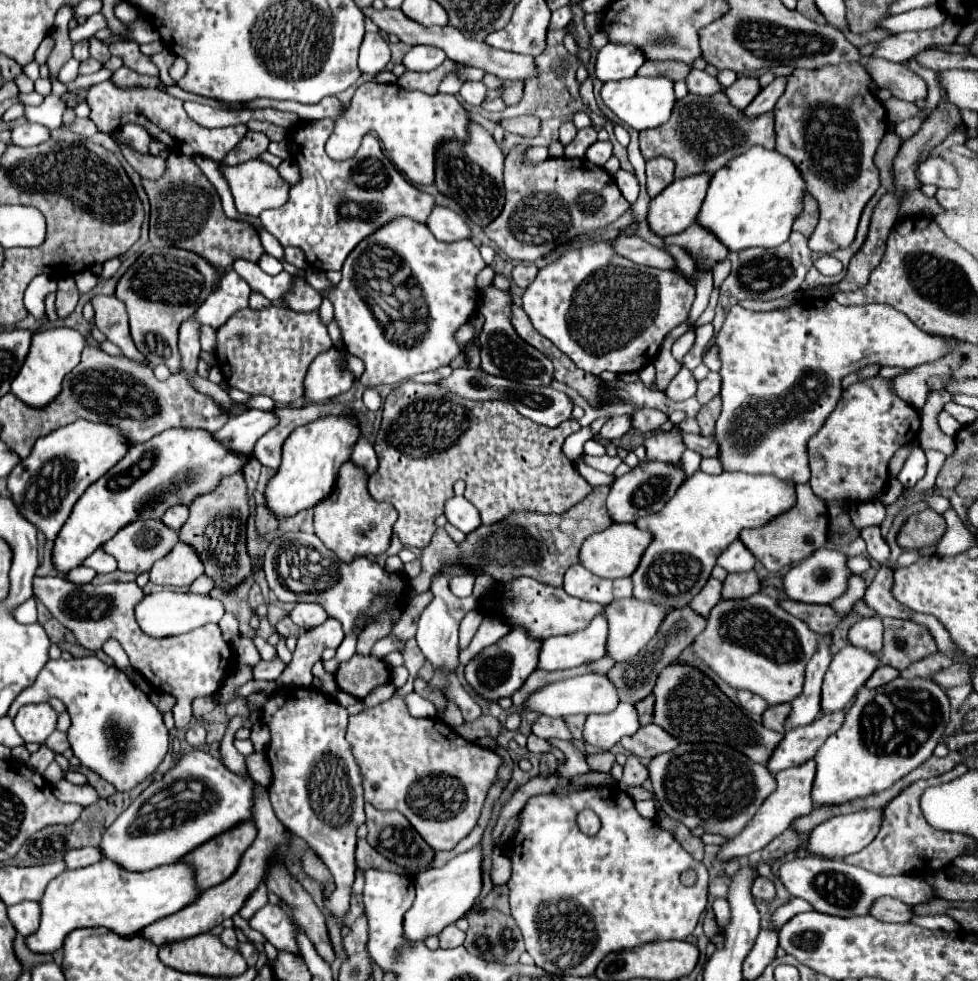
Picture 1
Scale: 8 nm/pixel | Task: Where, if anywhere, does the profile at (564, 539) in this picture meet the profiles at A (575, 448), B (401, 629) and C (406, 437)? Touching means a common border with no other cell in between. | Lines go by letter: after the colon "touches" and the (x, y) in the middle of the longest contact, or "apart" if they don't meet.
A: apart
B: touches (415, 596)
C: touches (538, 512)

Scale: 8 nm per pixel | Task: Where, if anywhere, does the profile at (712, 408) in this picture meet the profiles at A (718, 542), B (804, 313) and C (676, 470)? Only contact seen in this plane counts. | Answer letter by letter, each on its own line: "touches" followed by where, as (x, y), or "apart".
A: apart
B: touches (719, 414)
C: apart

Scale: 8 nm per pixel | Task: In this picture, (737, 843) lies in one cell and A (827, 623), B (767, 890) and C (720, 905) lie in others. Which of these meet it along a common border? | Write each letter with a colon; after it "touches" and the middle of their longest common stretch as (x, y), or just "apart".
A: apart
B: apart
C: apart

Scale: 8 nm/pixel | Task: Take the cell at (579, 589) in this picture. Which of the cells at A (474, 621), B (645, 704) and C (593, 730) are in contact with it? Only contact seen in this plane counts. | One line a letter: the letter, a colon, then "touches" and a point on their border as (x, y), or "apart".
A: apart
B: apart
C: apart

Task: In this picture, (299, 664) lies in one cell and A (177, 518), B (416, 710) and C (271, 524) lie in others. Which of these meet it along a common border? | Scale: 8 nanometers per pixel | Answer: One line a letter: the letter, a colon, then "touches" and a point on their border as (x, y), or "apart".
A: apart
B: apart
C: apart

